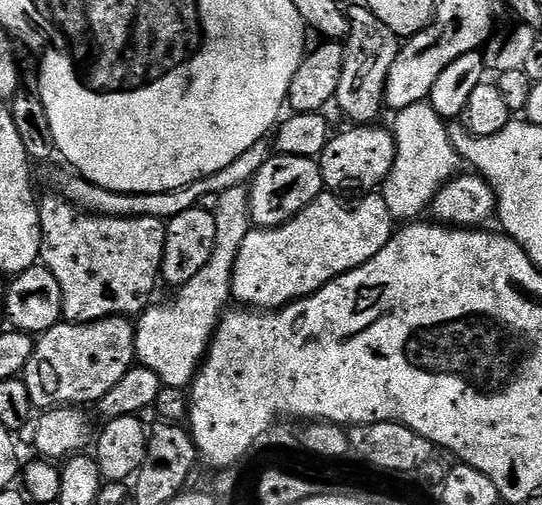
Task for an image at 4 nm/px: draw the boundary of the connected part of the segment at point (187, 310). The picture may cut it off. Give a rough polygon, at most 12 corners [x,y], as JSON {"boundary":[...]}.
{"boundary":[[248,186],[217,196],[215,249],[170,303],[135,319],[135,359],[169,387],[197,376],[251,230]]}

